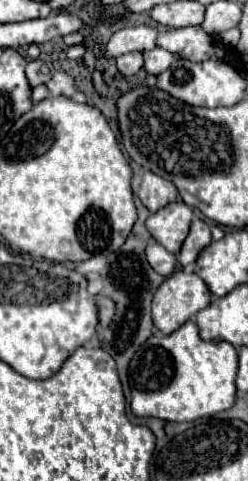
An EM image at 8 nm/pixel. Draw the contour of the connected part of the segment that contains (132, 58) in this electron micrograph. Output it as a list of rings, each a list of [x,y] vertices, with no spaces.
[[[128,53],[128,55],[122,55],[120,59],[116,59],[116,65],[118,65],[120,73],[124,73],[126,77],[136,75],[144,65],[144,57],[142,57],[142,53]]]

